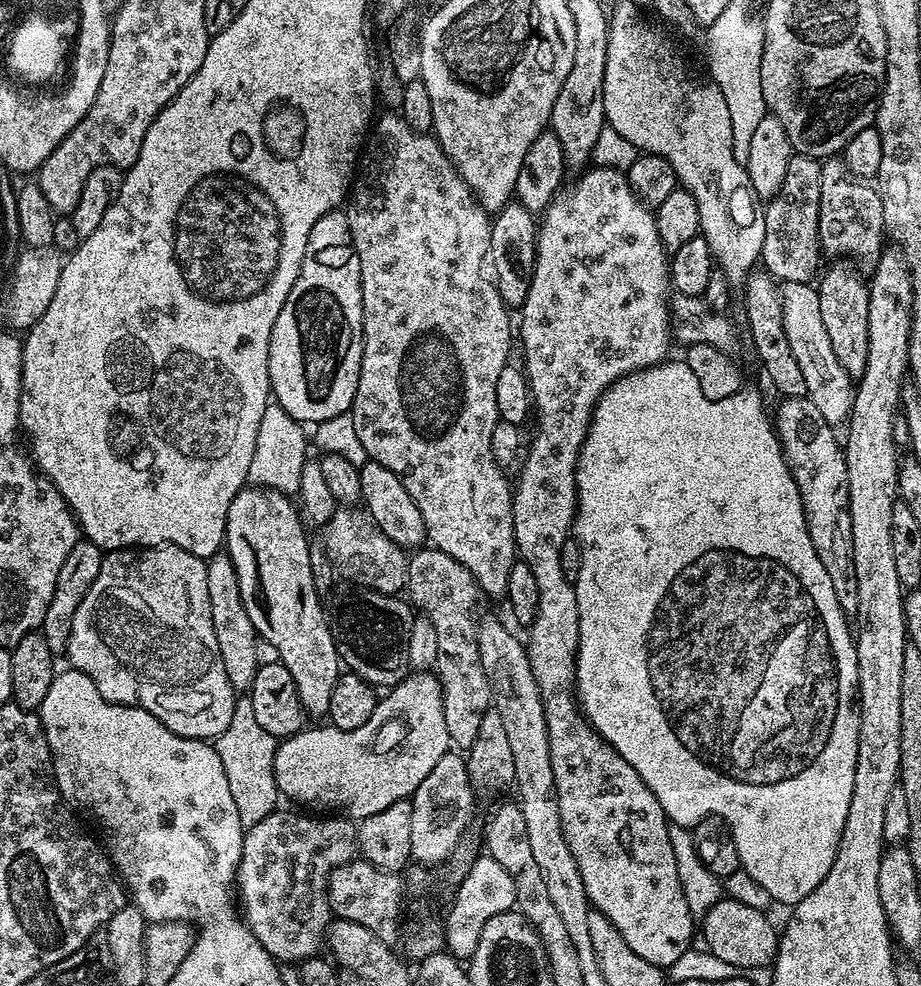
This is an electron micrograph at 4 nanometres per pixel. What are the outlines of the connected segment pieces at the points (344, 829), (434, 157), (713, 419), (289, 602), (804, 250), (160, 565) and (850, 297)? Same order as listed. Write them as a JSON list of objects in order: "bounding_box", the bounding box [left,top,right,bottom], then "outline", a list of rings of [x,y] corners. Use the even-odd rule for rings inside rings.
[{"bounding_box":[234,810,358,965],"outline":[[[275,810],[271,812],[268,817],[253,823],[244,833],[242,858],[240,859],[240,865],[238,866],[235,876],[234,888],[238,893],[238,904],[242,909],[242,919],[244,923],[247,924],[250,931],[252,931],[254,938],[258,938],[258,942],[262,942],[262,946],[272,955],[273,960],[279,962],[281,965],[306,961],[310,957],[317,955],[317,953],[325,947],[328,928],[332,925],[334,919],[334,913],[328,901],[328,879],[335,868],[343,864],[349,864],[350,861],[357,859],[358,856],[358,828],[353,821],[347,818],[336,818],[340,820],[323,820],[323,818],[320,817],[323,815],[308,815],[312,816],[299,816],[296,812]]]},{"bounding_box":[346,114,518,598],"outline":[[[399,114],[388,115],[392,116],[384,116],[381,120],[379,117],[370,129],[346,201],[350,238],[354,242],[354,250],[358,254],[360,263],[364,311],[364,357],[350,415],[354,422],[354,430],[362,441],[362,450],[366,450],[368,459],[386,466],[386,470],[394,470],[402,486],[406,486],[410,498],[414,498],[418,510],[422,510],[422,522],[426,522],[428,540],[435,547],[450,554],[450,558],[462,562],[462,566],[470,570],[470,574],[485,597],[504,598],[508,594],[510,570],[518,563],[512,513],[514,488],[510,480],[508,484],[507,478],[504,477],[505,469],[495,461],[491,439],[494,438],[495,424],[501,420],[494,388],[498,386],[498,377],[502,374],[502,370],[510,362],[511,356],[508,355],[512,352],[512,344],[514,348],[514,324],[513,321],[512,324],[508,321],[510,308],[499,296],[489,273],[487,271],[484,273],[484,266],[486,270],[486,261],[489,259],[492,220],[490,213],[476,201],[476,195],[472,193],[470,186],[466,186],[466,182],[442,150],[435,135],[414,130]]]},{"bounding_box":[574,363,860,906],"outline":[[[664,363],[654,368],[645,368],[639,372],[631,372],[613,384],[600,395],[596,408],[592,411],[592,425],[584,439],[580,457],[576,463],[576,519],[574,521],[574,538],[582,550],[582,566],[575,580],[576,597],[578,598],[578,650],[576,651],[576,698],[584,713],[585,720],[592,729],[607,744],[614,746],[634,770],[650,786],[654,798],[662,806],[664,815],[669,821],[689,830],[707,816],[720,816],[728,823],[734,842],[738,846],[738,858],[744,872],[754,878],[766,893],[777,904],[795,906],[802,902],[826,878],[830,866],[836,857],[838,842],[842,838],[842,826],[846,826],[846,814],[850,810],[850,794],[854,794],[854,766],[858,758],[858,734],[860,733],[860,713],[858,711],[858,658],[856,657],[856,642],[849,617],[840,609],[838,594],[834,594],[834,582],[830,582],[830,574],[826,574],[826,566],[822,566],[822,558],[818,558],[818,550],[814,550],[814,542],[810,542],[806,514],[802,506],[802,498],[798,494],[798,486],[794,482],[788,463],[784,460],[784,452],[780,449],[780,439],[776,437],[773,421],[764,417],[764,404],[760,400],[748,400],[745,391],[739,391],[728,398],[716,400],[716,408],[668,408],[668,368]],[[676,432],[692,432],[692,436],[684,436],[684,444],[672,444],[672,440],[680,440]]]},{"bounding_box":[226,486,342,718],"outline":[[[245,486],[230,502],[226,522],[226,551],[234,562],[234,570],[238,570],[242,602],[246,605],[246,614],[250,614],[250,622],[254,622],[257,637],[270,642],[270,646],[278,650],[280,663],[290,670],[290,678],[294,678],[294,686],[298,686],[298,698],[305,713],[309,717],[324,718],[330,710],[330,694],[334,694],[334,686],[342,674],[342,661],[328,625],[325,605],[311,578],[310,536],[304,533],[304,528],[306,524],[297,505],[287,495],[270,488]]]},{"bounding_box":[761,153,820,284],"outline":[[[793,153],[790,166],[787,167],[786,178],[778,194],[765,205],[766,238],[763,239],[761,265],[774,280],[784,284],[790,281],[811,283],[820,268],[820,165],[815,157]]]},{"bounding_box":[66,544,237,741],"outline":[[[160,544],[156,548],[117,548],[109,551],[98,570],[98,578],[86,590],[82,602],[78,602],[78,610],[74,610],[74,626],[70,628],[70,638],[66,649],[67,663],[86,674],[98,686],[98,694],[115,704],[125,704],[146,710],[158,718],[174,734],[194,738],[195,740],[211,741],[222,735],[230,725],[234,714],[237,689],[232,687],[230,678],[226,678],[226,666],[222,664],[222,654],[218,654],[218,637],[214,634],[214,621],[210,619],[210,594],[206,591],[207,563],[201,557],[182,550],[176,544]]]},{"bounding_box":[818,258,870,382],"outline":[[[844,258],[837,259],[833,268],[823,269],[818,280],[818,306],[822,306],[822,323],[826,325],[826,334],[830,334],[830,347],[834,349],[834,355],[838,358],[842,370],[858,382],[866,370],[866,354],[870,354],[870,298],[868,297],[868,285],[865,277],[860,277],[861,273],[855,267],[850,266],[849,261]]]}]

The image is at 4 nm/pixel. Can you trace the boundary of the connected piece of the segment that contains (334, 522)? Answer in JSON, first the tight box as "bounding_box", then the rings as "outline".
{"bounding_box":[322,506,408,594],"outline":[[[348,506],[337,507],[330,522],[322,525],[322,541],[326,554],[332,559],[335,571],[345,576],[345,581],[361,588],[373,588],[375,592],[400,594],[408,583],[408,556],[386,534],[382,534],[367,515],[359,516]]]}

